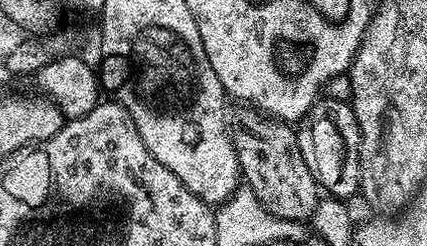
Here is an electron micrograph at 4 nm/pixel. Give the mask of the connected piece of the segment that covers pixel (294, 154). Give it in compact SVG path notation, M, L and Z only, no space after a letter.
M254 110L245 111L242 128L233 133L239 171L266 211L280 219L307 221L317 208L320 187L300 153L297 131L289 124Z

